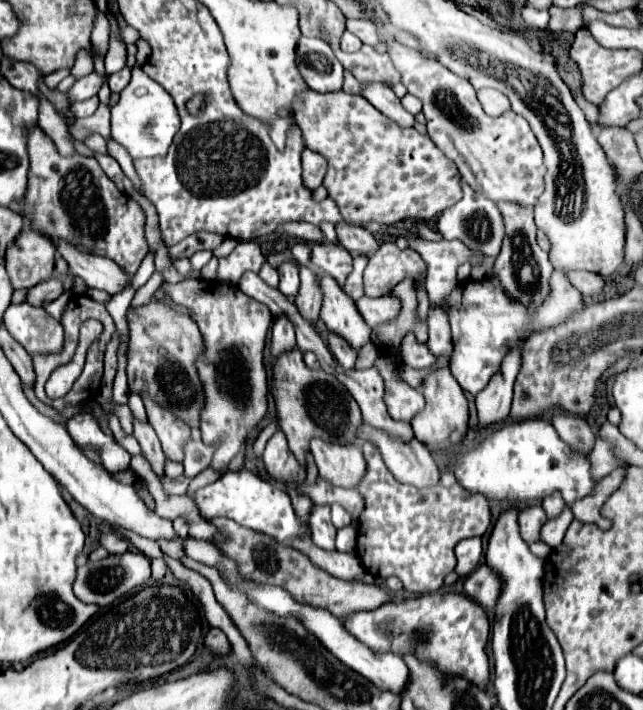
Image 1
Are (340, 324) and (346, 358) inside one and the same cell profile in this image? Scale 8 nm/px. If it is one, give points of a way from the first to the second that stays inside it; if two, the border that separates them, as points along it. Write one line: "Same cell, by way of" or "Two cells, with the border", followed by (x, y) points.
Two cells, with the border (328, 333), (337, 334), (340, 338), (343, 338), (358, 354)

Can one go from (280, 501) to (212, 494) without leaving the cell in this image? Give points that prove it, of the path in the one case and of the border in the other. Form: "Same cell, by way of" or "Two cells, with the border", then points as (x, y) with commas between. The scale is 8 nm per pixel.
Same cell, by way of (246, 508)

